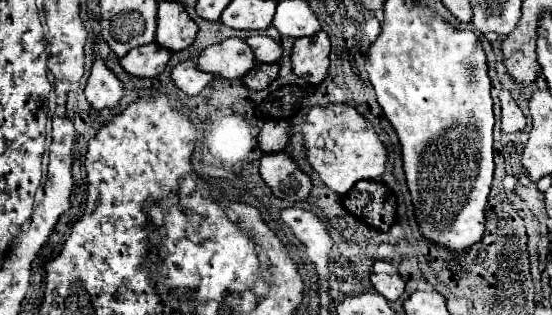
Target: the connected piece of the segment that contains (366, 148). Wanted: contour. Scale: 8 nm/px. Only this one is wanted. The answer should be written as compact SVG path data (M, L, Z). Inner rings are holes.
M349 104L313 106L307 114L307 122L303 124L303 134L307 144L307 160L313 170L321 174L321 180L333 192L341 196L345 196L355 182L375 180L385 172L387 146L379 140L373 124Z

